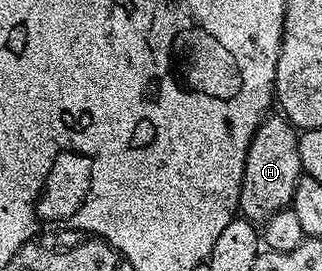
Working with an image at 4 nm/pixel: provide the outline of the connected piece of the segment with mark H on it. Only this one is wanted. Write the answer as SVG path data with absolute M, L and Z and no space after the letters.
M273 113L261 120L247 149L243 169L243 185L239 193L239 211L254 225L264 225L276 211L286 210L292 204L295 185L303 174L297 148L298 132L292 123Z

